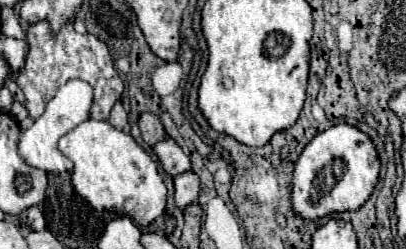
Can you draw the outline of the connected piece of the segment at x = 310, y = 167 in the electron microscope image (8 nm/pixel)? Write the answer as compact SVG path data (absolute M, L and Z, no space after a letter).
M347 123L315 135L295 161L291 181L291 207L295 217L305 221L317 221L331 213L355 211L371 195L379 179L379 159L371 139L357 127Z

